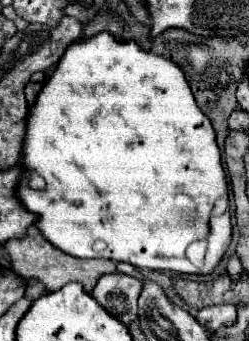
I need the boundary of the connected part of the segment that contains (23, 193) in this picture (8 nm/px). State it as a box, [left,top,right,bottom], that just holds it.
[17,31,231,275]

